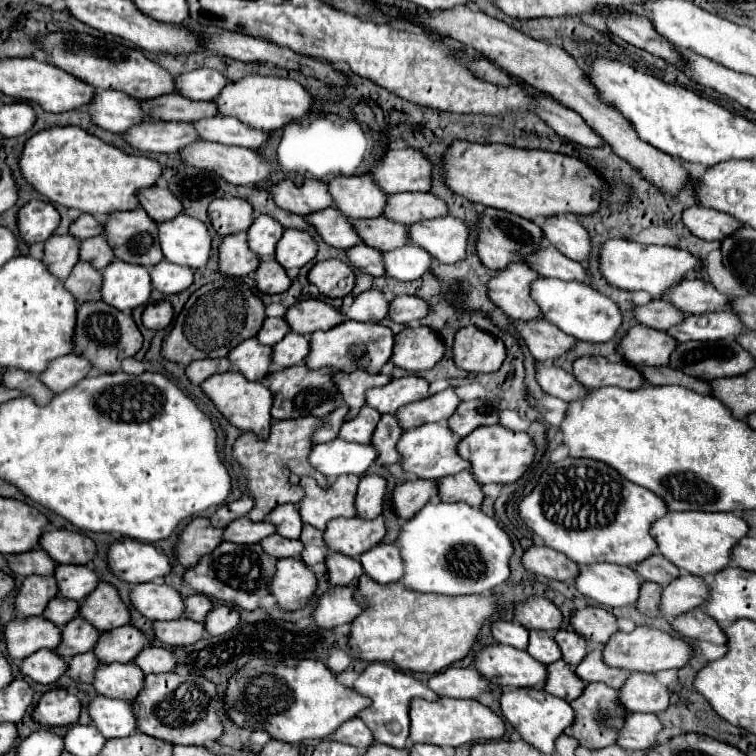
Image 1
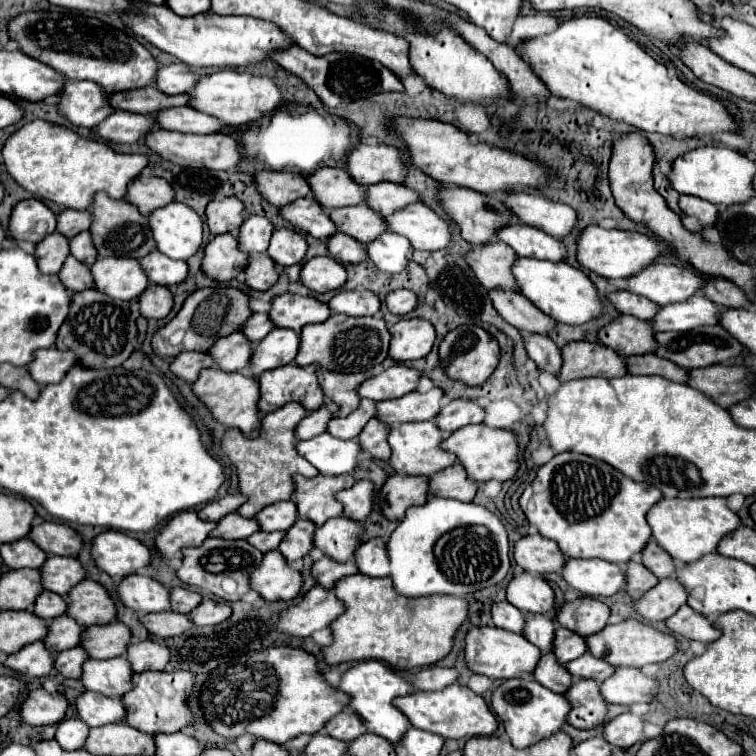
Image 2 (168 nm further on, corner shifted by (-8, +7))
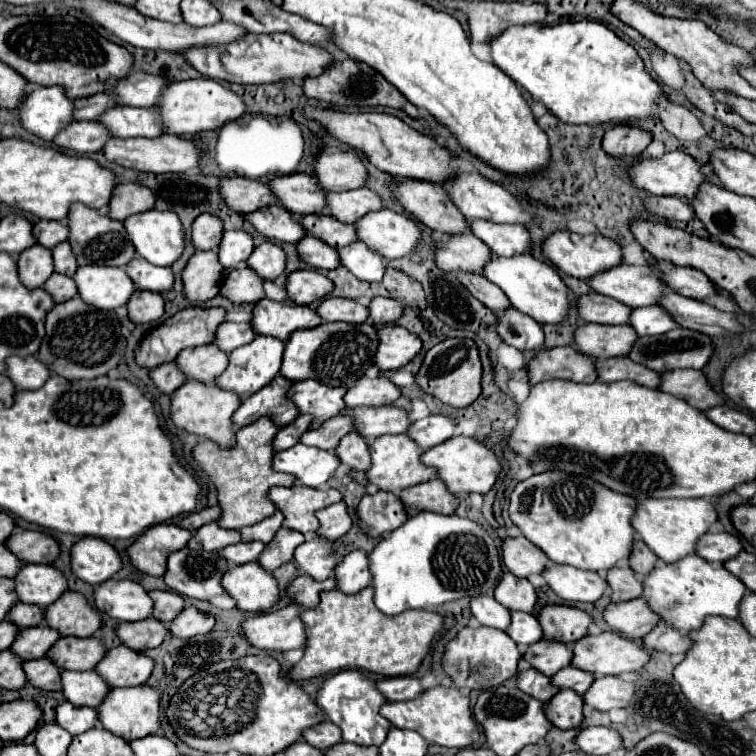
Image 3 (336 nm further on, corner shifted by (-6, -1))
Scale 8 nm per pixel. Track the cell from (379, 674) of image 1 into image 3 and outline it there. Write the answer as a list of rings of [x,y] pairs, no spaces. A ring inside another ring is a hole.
[[[341,670],[335,676],[327,678],[319,688],[315,702],[323,708],[327,718],[343,730],[345,742],[355,742],[361,746],[381,746],[391,730],[391,722],[379,714],[379,708],[387,702],[387,698],[361,670]]]

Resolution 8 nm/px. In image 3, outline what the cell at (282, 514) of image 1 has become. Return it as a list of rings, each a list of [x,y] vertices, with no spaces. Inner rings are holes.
[[[277,510],[269,518],[265,518],[265,520],[253,524],[253,526],[247,526],[247,528],[239,530],[241,536],[243,536],[243,542],[253,542],[253,540],[261,540],[265,544],[271,542],[271,538],[275,536],[275,532],[283,526],[283,520],[285,520],[283,514]]]

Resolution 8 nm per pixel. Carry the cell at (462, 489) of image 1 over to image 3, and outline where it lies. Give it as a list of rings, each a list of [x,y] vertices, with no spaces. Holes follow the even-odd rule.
[[[435,478],[423,482],[419,486],[411,486],[401,492],[401,500],[409,516],[415,516],[423,510],[435,510],[441,514],[453,514],[459,506],[459,498],[455,498],[443,480]]]

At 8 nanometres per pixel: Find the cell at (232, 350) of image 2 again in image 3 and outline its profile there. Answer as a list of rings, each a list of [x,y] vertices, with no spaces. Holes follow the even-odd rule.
[[[207,344],[183,350],[175,362],[187,374],[187,378],[215,384],[217,376],[223,374],[229,366],[229,354],[215,344]]]

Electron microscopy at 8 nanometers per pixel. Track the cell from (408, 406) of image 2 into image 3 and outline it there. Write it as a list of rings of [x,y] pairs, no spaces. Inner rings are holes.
[[[397,406],[383,408],[347,408],[343,414],[351,414],[355,418],[355,432],[365,436],[367,440],[375,440],[383,434],[401,434],[411,426],[407,410]]]

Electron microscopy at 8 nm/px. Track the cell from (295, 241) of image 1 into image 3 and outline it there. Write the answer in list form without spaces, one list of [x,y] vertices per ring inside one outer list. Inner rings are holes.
[[[263,242],[261,246],[257,246],[257,250],[251,254],[251,258],[247,260],[247,264],[261,274],[265,280],[275,280],[279,274],[285,272],[287,266],[287,254],[283,252],[283,248],[279,248],[273,242]]]

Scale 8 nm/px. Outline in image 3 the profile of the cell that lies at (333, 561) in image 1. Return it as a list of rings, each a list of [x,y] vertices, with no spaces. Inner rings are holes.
[[[301,574],[289,584],[287,592],[293,594],[297,604],[301,604],[303,608],[315,608],[315,606],[319,606],[319,594],[323,590],[335,590],[335,584],[337,584],[335,578],[327,578],[327,580],[317,582],[311,576]]]

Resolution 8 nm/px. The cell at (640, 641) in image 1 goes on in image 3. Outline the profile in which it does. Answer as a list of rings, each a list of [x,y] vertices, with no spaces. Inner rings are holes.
[[[601,632],[597,636],[581,638],[573,646],[573,664],[597,676],[619,676],[623,672],[637,672],[651,654],[619,632]]]

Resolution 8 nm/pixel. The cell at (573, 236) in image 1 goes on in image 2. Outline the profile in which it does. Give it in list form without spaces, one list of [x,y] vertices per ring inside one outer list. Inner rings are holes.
[[[513,190],[509,194],[503,194],[501,202],[505,202],[505,206],[509,206],[513,214],[517,214],[519,222],[527,226],[535,226],[551,234],[553,238],[567,236],[577,220],[575,210],[569,208],[567,204],[551,202],[549,198],[541,198],[539,194],[531,194],[531,192]]]

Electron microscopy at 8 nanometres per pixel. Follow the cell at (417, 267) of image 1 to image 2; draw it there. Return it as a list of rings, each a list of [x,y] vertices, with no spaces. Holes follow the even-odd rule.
[[[381,234],[373,242],[367,244],[367,258],[373,262],[373,266],[381,272],[401,272],[407,262],[411,260],[411,244],[407,238],[399,234]]]

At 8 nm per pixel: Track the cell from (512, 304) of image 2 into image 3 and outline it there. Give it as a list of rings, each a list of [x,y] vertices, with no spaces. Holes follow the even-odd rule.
[[[457,274],[457,278],[463,282],[463,286],[467,286],[467,290],[481,302],[485,304],[489,310],[501,314],[503,310],[511,308],[509,298],[503,294],[503,290],[499,290],[499,286],[491,284],[485,276],[473,276],[473,274]]]

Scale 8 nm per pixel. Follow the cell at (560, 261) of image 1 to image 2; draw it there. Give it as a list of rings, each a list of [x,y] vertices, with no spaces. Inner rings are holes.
[[[525,224],[503,226],[503,230],[497,230],[497,238],[509,244],[517,256],[529,256],[529,258],[553,260],[553,262],[565,258],[565,246],[553,236],[533,226],[525,226]]]

